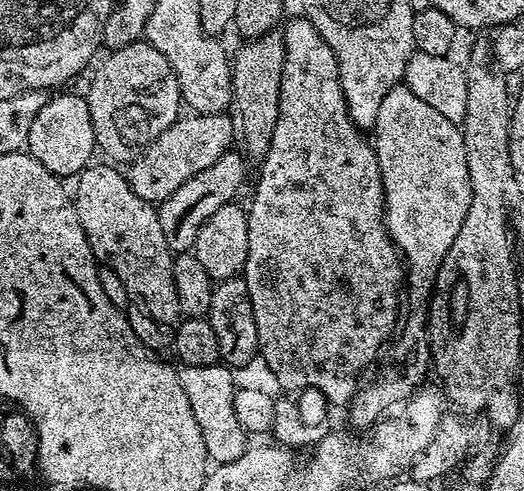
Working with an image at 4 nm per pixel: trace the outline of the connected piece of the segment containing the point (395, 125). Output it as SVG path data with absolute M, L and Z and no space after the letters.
M397 86L389 89L387 94L382 98L382 104L378 106L378 118L374 125L374 133L376 132L376 140L374 136L374 147L376 150L376 157L378 158L378 170L380 171L380 178L382 186L384 187L384 230L388 233L392 243L396 245L396 251L402 257L403 267L406 269L406 308L408 304L408 317L403 317L402 327L399 329L398 335L395 337L394 343L391 345L392 352L396 355L396 360L400 364L388 364L380 372L380 377L377 380L372 380L361 383L357 387L356 392L352 395L350 403L347 405L346 411L348 416L352 419L352 424L356 430L368 430L372 425L384 415L385 411L392 407L398 400L404 400L410 393L415 392L420 387L422 381L425 379L424 372L416 365L416 359L419 358L420 343L424 340L424 323L428 320L428 299L432 296L432 287L436 284L436 275L440 272L440 267L444 264L444 259L449 259L454 238L458 238L458 230L462 230L462 218L466 218L466 209L470 206L470 174L466 174L466 149L462 147L462 134L459 127L454 122L450 122L450 118L442 118L442 114L438 114L438 110L434 110L434 106L429 106L426 102L422 102L422 98L418 98L418 94L414 94L406 86Z

